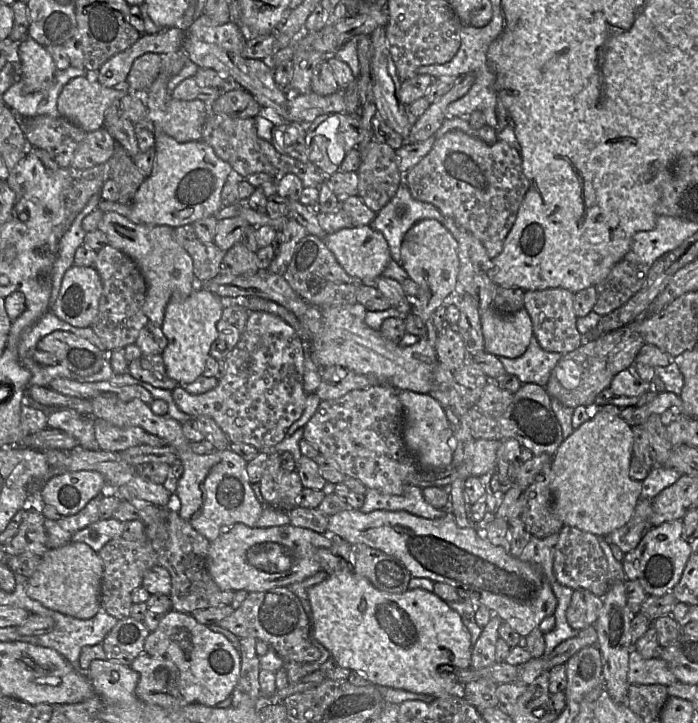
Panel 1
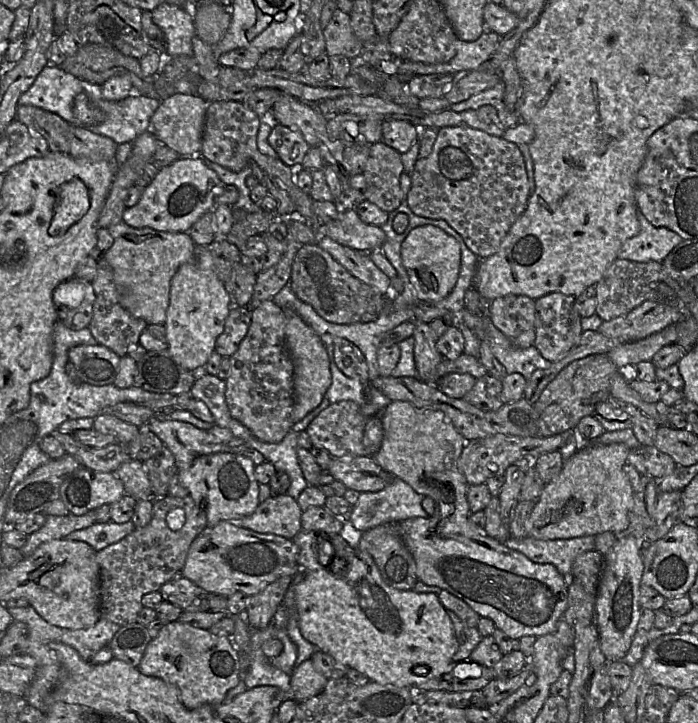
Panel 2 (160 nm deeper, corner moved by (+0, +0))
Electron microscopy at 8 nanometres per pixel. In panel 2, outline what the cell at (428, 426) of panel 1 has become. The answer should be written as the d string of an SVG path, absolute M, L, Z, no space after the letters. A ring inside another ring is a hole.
M391 401L380 414L384 437L375 461L393 477L409 484L415 492L435 502L435 513L428 518L410 518L400 522L402 539L412 554L419 581L444 589L467 603L480 617L491 619L496 628L511 639L540 637L555 630L568 607L568 587L552 564L538 564L487 536L469 518L468 484L459 470L459 459L466 440L440 410L419 408L406 401Z

